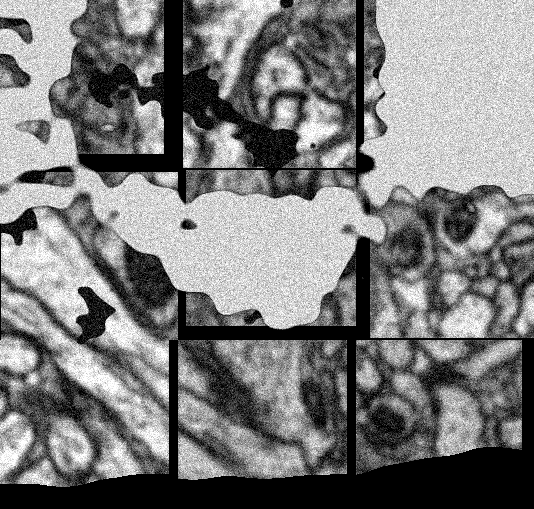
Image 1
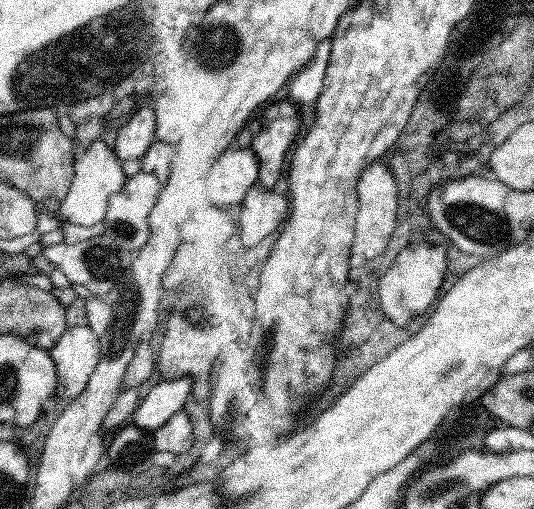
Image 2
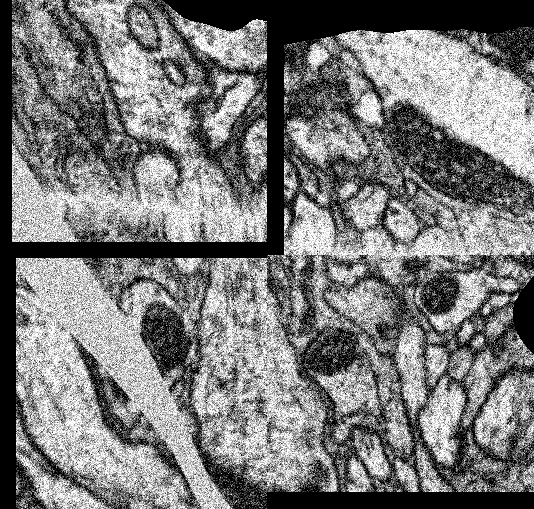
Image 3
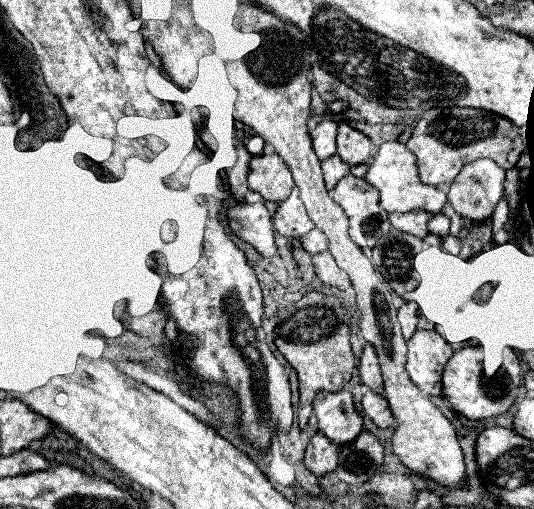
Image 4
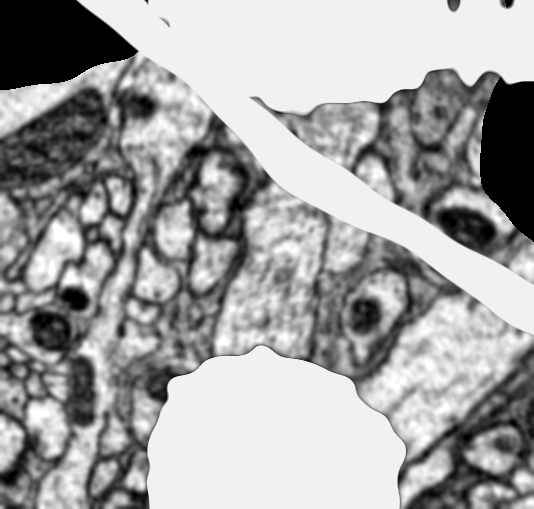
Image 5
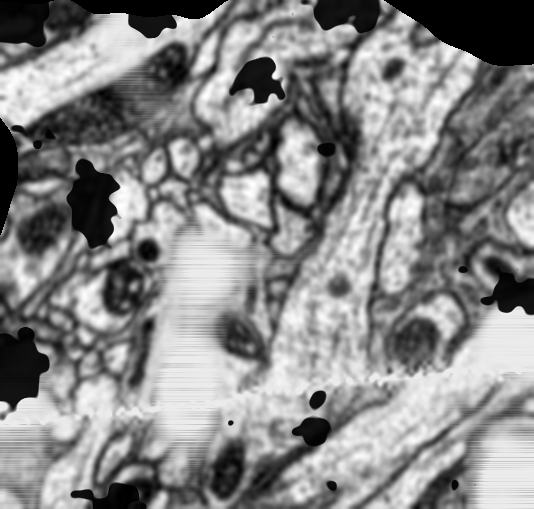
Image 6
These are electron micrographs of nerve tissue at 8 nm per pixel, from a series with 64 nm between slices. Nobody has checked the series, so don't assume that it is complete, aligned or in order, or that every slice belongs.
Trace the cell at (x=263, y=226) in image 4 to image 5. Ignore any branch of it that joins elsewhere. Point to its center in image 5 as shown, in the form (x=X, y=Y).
(x=212, y=258)

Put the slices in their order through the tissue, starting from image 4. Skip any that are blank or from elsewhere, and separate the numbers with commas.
4, 2, 5, 6, 3, 1

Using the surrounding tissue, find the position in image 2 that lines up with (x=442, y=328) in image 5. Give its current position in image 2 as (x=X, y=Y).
(x=484, y=287)

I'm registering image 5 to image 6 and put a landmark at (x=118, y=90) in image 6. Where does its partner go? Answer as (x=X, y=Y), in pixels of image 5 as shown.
(x=44, y=132)

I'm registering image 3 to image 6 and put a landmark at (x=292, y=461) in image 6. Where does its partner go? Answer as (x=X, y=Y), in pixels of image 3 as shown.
(x=241, y=483)

